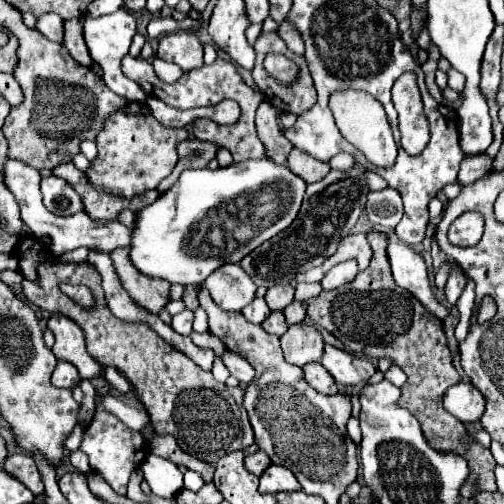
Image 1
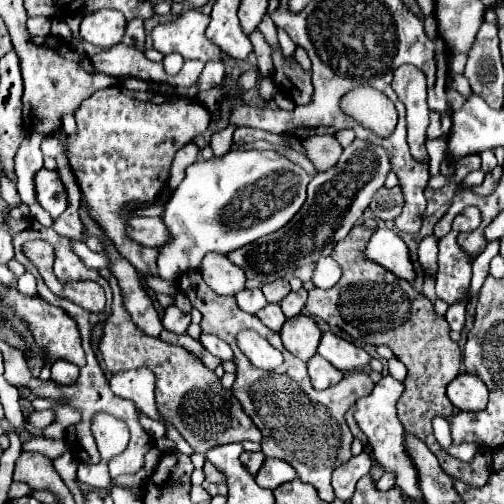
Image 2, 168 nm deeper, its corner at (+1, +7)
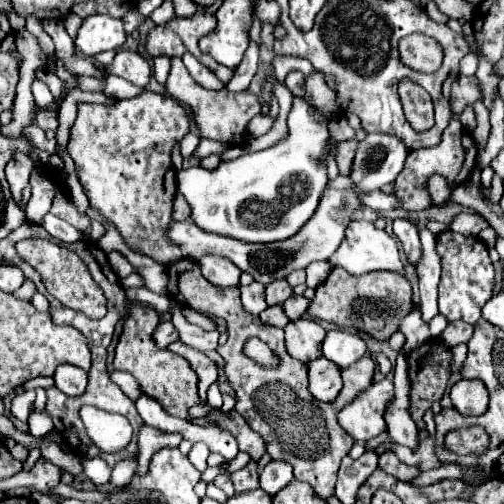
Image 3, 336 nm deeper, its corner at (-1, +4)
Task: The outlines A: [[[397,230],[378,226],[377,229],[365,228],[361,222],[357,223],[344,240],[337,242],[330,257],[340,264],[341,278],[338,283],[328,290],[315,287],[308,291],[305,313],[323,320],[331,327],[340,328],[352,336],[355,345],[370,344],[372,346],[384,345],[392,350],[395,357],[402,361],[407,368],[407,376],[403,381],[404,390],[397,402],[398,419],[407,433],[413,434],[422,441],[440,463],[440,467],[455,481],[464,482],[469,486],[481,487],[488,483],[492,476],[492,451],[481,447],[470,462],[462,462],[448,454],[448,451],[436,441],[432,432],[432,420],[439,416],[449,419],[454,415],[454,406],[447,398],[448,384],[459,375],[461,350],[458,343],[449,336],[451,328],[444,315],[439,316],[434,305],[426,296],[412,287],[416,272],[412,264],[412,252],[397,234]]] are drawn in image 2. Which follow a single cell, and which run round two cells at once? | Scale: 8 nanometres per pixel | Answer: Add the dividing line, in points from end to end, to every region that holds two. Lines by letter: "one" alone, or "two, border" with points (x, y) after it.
A: two, border (374, 230), (364, 245), (363, 253), (373, 262), (377, 262), (393, 274), (411, 283)

